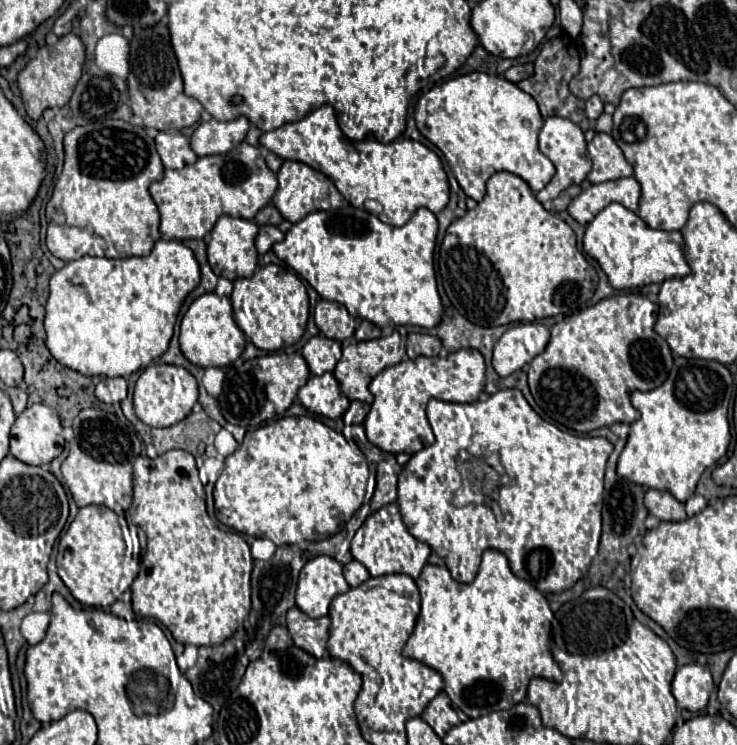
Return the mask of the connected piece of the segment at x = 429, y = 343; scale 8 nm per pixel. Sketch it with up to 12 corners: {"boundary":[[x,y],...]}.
{"boundary":[[410,333],[406,353],[418,355],[438,355],[440,339],[424,333]]}

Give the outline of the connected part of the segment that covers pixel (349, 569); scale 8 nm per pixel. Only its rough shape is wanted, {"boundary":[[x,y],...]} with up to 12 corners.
{"boundary":[[362,563],[344,565],[350,587],[358,587],[370,577]]}

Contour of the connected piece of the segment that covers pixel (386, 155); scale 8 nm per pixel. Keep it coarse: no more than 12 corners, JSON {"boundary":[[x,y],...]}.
{"boundary":[[334,109],[260,137],[392,227],[449,201],[440,157],[412,139],[350,141]]}

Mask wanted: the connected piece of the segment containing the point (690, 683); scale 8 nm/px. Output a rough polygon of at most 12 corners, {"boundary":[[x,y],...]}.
{"boundary":[[708,667],[676,671],[672,695],[680,709],[702,711],[714,689]]}

